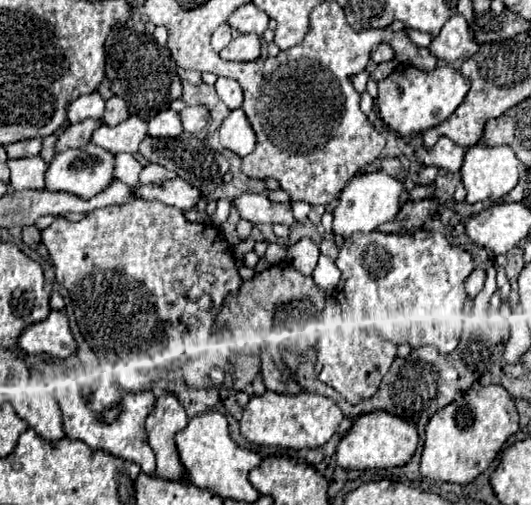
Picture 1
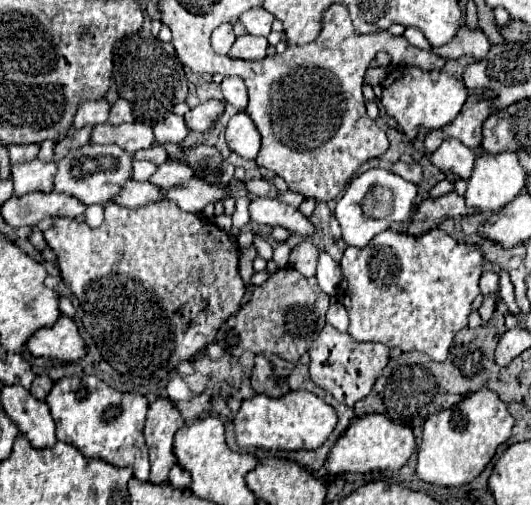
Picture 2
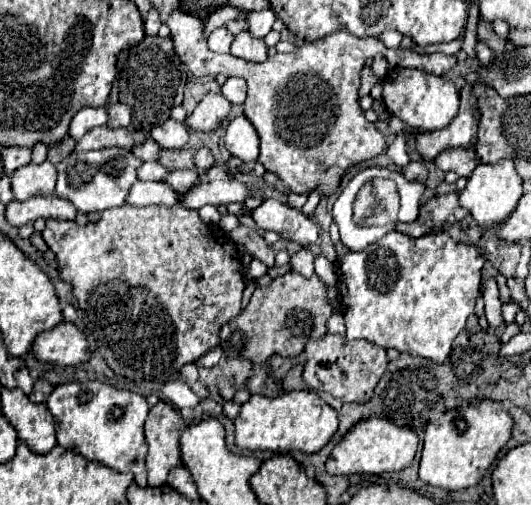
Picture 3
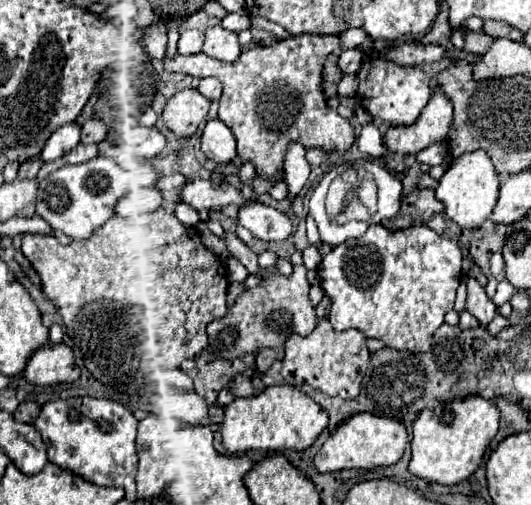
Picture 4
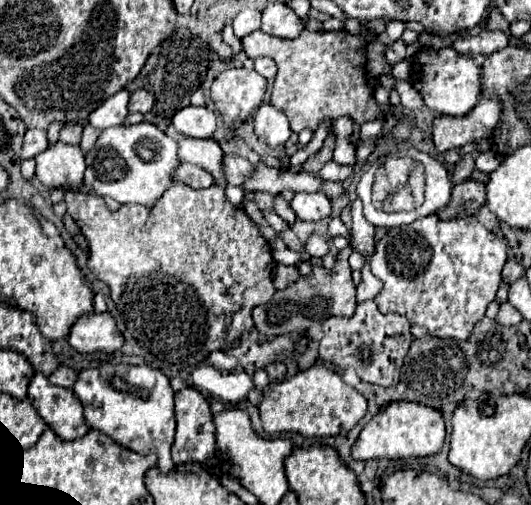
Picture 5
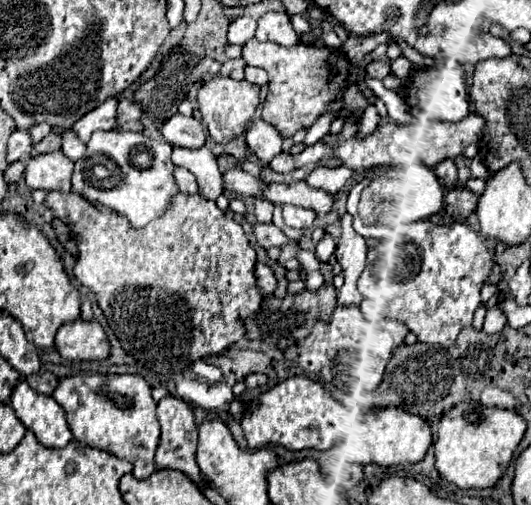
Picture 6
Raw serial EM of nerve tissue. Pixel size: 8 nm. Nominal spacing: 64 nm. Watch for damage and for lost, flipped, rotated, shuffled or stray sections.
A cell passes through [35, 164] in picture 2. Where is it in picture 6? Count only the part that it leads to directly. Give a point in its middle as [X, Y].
[52, 171]

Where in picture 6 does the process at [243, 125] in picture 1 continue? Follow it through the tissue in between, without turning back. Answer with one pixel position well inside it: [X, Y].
[265, 142]

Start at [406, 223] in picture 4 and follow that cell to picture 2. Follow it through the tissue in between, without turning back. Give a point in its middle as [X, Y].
[433, 212]

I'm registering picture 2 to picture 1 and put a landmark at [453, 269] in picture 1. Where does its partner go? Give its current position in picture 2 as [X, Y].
[459, 268]

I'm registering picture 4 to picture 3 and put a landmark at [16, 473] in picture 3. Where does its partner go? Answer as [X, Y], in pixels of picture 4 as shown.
[7, 490]

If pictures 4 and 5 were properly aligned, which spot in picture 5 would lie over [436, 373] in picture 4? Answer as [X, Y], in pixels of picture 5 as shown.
[476, 363]

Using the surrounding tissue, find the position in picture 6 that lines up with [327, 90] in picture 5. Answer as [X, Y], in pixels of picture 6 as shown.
[318, 101]

